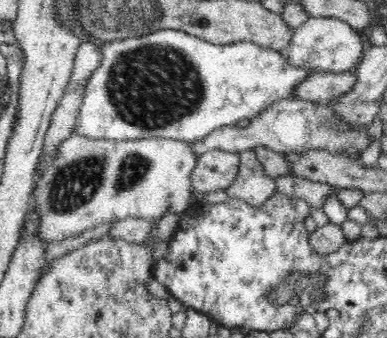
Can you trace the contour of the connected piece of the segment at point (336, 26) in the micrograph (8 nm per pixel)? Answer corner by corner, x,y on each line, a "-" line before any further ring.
308,17
308,20
294,30
291,42
283,51
287,63
296,67
305,67
313,71
341,73
359,64
366,48
366,38
353,29
347,22
333,17

